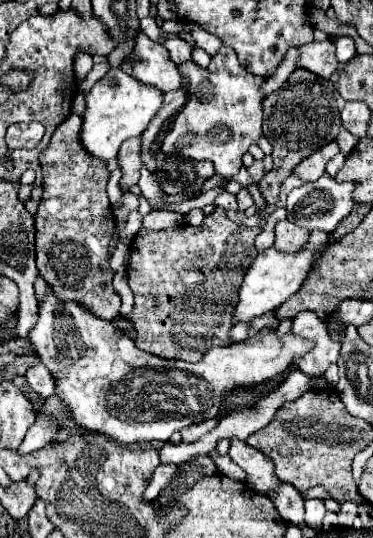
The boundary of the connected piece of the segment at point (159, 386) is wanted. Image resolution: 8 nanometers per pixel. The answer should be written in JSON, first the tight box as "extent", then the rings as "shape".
{"extent":[29,286,315,444],"shape":[[[47,286],[45,298],[39,306],[39,322],[33,328],[29,340],[33,342],[35,354],[41,358],[41,362],[49,368],[49,372],[57,378],[57,392],[63,402],[69,406],[73,420],[93,432],[107,434],[119,444],[139,444],[139,442],[151,442],[151,440],[169,440],[173,432],[179,432],[195,422],[217,418],[219,406],[223,404],[223,396],[227,390],[237,386],[251,386],[259,384],[267,378],[273,378],[287,368],[293,366],[295,358],[301,358],[301,354],[307,354],[307,350],[315,348],[315,342],[309,338],[297,336],[293,330],[289,330],[283,338],[277,336],[275,330],[271,332],[255,332],[257,338],[247,338],[243,342],[225,346],[225,348],[209,348],[203,360],[197,364],[183,362],[183,360],[163,360],[155,354],[147,354],[143,350],[137,350],[135,342],[117,328],[111,320],[95,318],[91,310],[85,306],[79,306],[77,302],[61,302],[55,298],[55,292],[51,286]]]}

